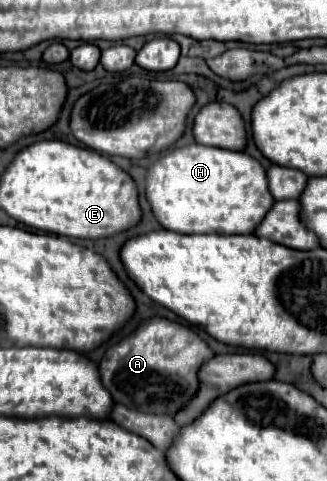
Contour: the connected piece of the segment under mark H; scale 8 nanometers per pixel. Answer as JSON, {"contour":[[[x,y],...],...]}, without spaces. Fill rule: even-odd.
{"contour":[[[202,144],[160,154],[148,168],[146,196],[158,222],[180,234],[252,234],[276,202],[256,158]]]}

